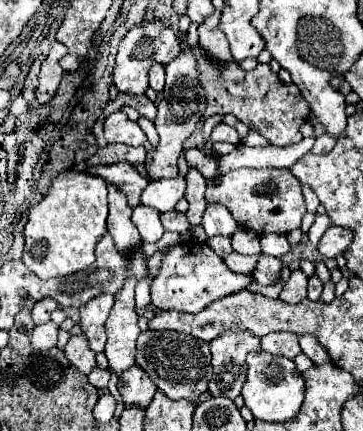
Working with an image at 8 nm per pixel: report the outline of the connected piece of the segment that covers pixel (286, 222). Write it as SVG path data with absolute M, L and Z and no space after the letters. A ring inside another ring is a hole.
M232 170L206 186L206 202L226 206L240 226L258 234L288 234L300 226L306 212L300 182L290 170Z

